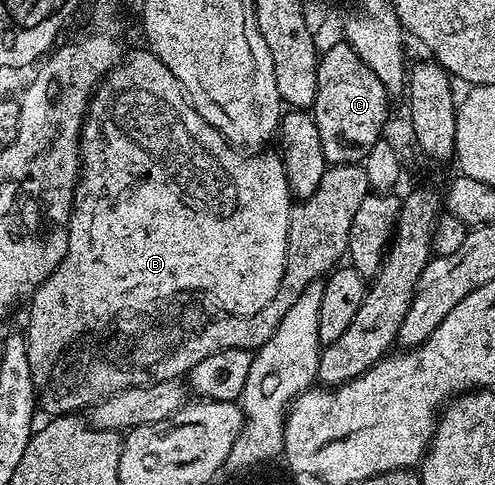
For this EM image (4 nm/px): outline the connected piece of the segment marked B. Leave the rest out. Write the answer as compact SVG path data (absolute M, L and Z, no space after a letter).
M146 48L139 49L122 58L119 64L100 81L91 94L91 104L87 106L87 116L83 119L83 133L79 136L79 160L81 168L79 181L75 184L75 201L71 204L71 222L67 228L67 250L61 262L41 283L41 287L30 298L31 310L27 313L27 354L29 371L36 386L47 384L56 365L64 353L80 339L86 338L90 329L95 329L106 317L123 313L126 309L143 309L146 305L155 305L166 297L171 297L175 289L204 289L219 300L218 308L234 317L252 317L261 311L277 295L285 271L287 258L287 236L291 222L293 198L285 175L283 158L278 152L259 151L248 155L231 145L209 123L199 118L190 100L179 87L179 80L157 59L157 55Z

